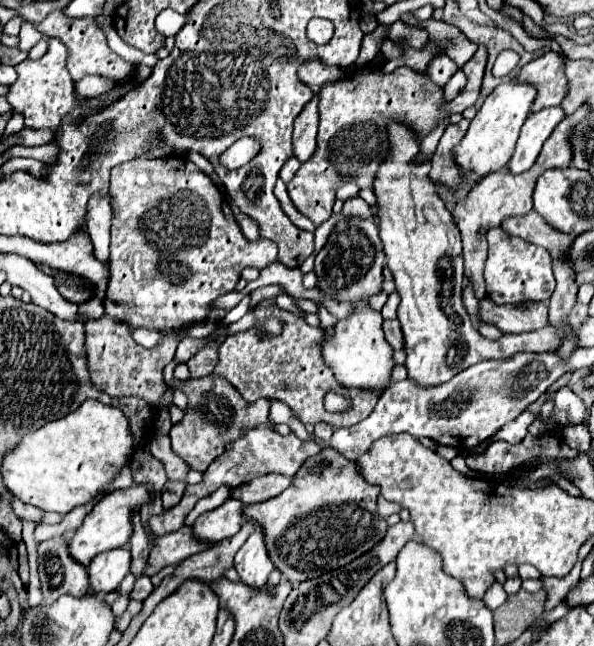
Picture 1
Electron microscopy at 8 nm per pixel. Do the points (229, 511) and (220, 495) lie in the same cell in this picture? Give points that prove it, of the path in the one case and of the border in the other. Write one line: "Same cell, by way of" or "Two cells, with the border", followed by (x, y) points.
Two cells, with the border (192, 525), (203, 513), (205, 513), (205, 511), (212, 511), (213, 509), (216, 509), (217, 507), (219, 507), (219, 505), (222, 505), (231, 496)

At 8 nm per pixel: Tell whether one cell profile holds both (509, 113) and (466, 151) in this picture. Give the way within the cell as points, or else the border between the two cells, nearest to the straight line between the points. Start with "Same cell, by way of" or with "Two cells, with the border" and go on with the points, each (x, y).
Same cell, by way of (488, 132)

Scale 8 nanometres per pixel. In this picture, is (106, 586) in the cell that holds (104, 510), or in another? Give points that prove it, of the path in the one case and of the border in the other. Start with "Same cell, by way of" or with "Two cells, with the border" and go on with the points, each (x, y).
Two cells, with the border (87, 568), (93, 557), (99, 556), (99, 553), (117, 549), (117, 547), (128, 546)

